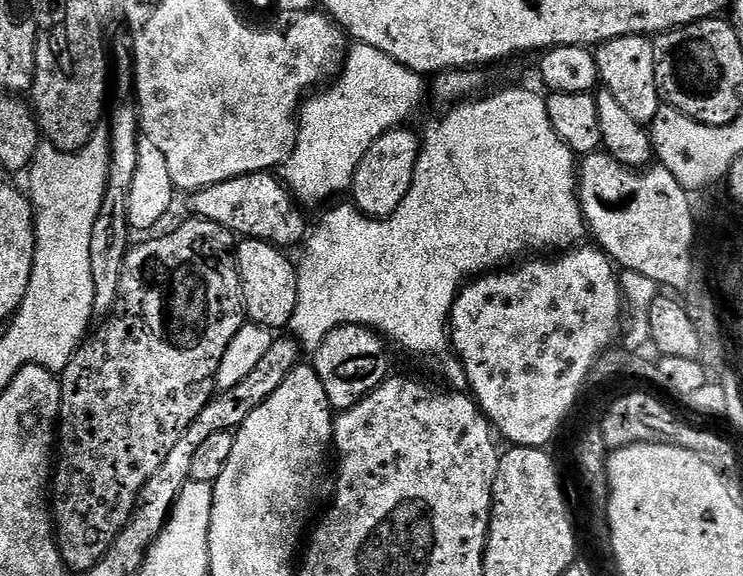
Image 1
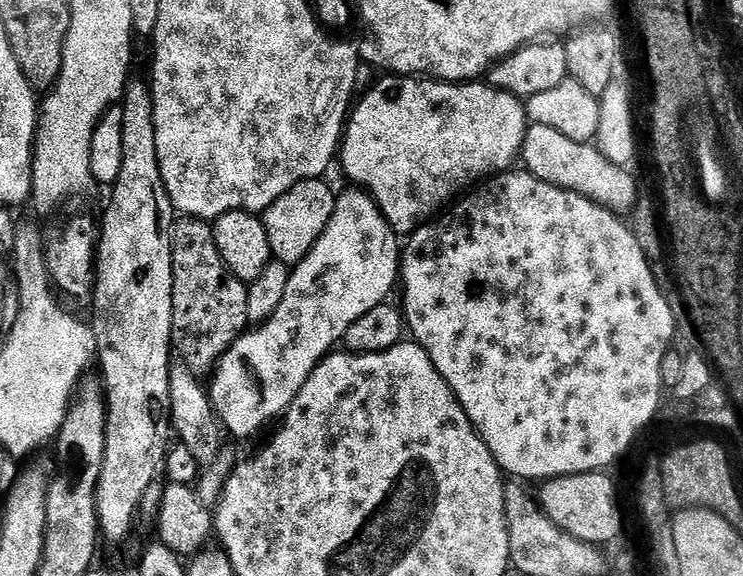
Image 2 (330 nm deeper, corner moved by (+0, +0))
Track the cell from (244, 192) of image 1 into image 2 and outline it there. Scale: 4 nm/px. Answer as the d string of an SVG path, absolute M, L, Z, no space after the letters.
M317 178L298 182L282 198L278 198L262 214L266 226L266 238L270 238L272 259L295 266L310 254L314 242L322 238L330 218L334 214L337 193L327 184L327 179Z

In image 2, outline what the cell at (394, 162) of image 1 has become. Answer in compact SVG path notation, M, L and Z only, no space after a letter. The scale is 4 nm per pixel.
M363 190L351 191L341 191L337 195L334 214L322 238L318 238L310 254L306 254L306 258L302 258L302 262L289 271L286 294L282 294L282 303L278 305L278 310L274 310L274 314L263 324L241 334L224 351L211 373L212 408L229 437L252 436L263 424L283 417L294 402L298 390L306 386L306 378L310 378L321 360L343 341L346 330L350 330L350 326L354 326L354 322L358 322L362 314L385 303L391 297L388 295L391 294L392 287L395 284L397 287L402 255L401 241L372 197Z

